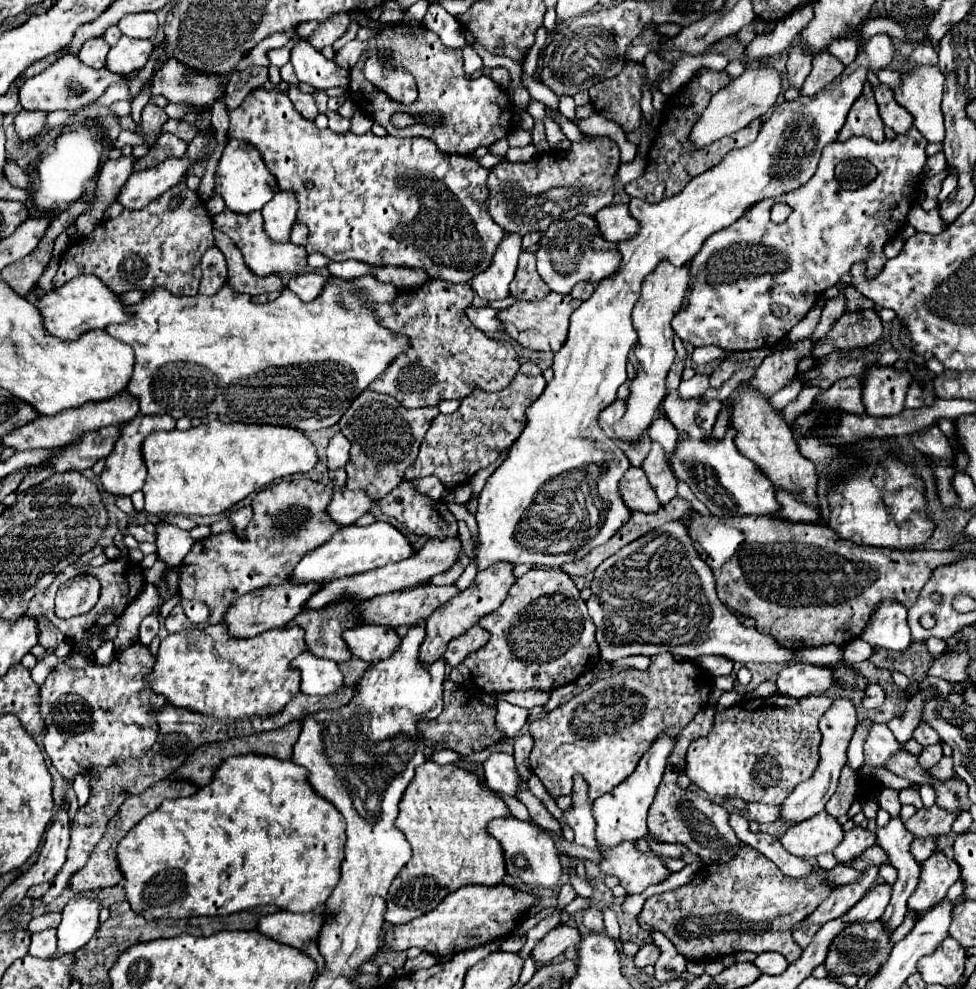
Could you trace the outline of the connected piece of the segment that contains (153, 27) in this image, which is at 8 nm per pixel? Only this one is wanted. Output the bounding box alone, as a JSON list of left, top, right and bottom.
[118,13,158,39]

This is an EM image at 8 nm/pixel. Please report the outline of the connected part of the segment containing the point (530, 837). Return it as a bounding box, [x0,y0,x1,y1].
[486,815,562,887]

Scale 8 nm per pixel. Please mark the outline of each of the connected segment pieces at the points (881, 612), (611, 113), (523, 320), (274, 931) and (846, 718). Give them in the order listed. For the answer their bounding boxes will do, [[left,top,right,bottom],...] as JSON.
[[858,599,912,651],[590,63,646,131],[498,291,580,353],[258,911,322,973],[780,701,858,825]]

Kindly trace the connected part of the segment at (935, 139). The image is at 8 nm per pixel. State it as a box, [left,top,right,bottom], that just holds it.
[892,57,944,143]

